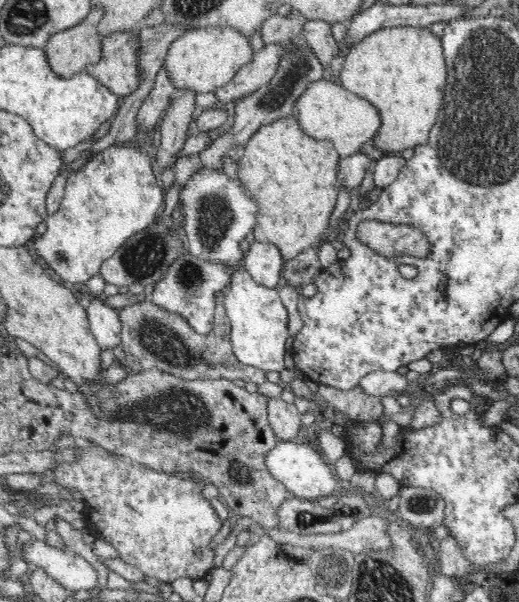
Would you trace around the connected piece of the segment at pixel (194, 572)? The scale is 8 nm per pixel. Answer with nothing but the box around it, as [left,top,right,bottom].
[54,442,228,584]

